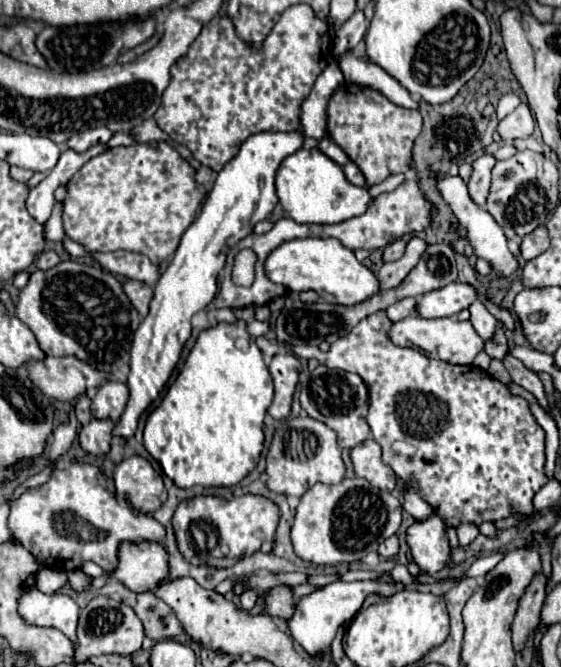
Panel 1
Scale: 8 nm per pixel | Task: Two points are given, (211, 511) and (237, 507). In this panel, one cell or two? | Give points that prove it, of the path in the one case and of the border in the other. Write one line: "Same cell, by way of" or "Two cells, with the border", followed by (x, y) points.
Same cell, by way of (224, 508)

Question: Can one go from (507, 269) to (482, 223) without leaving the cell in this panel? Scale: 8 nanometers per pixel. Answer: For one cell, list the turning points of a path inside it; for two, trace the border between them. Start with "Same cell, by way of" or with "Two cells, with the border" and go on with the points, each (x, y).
Same cell, by way of (499, 246)

